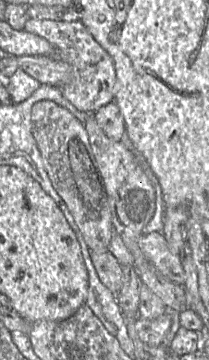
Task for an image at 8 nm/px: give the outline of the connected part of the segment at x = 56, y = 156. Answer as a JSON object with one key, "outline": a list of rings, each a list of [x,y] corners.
{"outline":[[[40,100],[31,108],[31,131],[48,177],[67,205],[89,250],[108,249],[113,235],[112,215],[85,125],[66,108],[50,100]]]}

